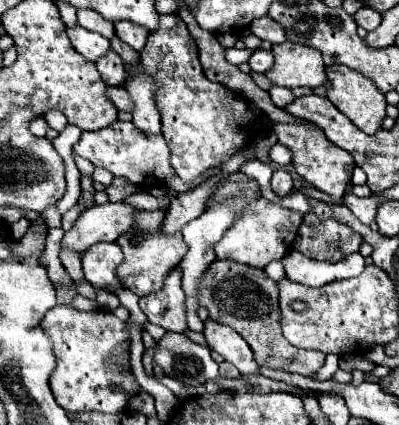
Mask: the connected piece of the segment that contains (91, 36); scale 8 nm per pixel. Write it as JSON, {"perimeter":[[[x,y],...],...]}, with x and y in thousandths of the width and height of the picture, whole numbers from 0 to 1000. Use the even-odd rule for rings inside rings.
{"perimeter":[[[203,59],[168,64],[168,82],[178,92],[178,106],[223,144],[243,144],[253,129],[273,120],[273,96],[263,87],[223,68],[208,68]]]}

